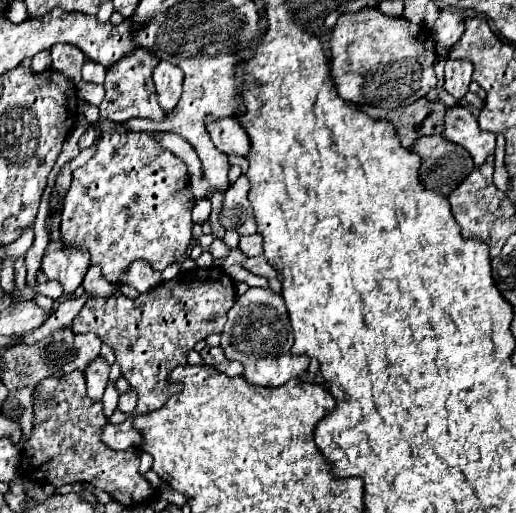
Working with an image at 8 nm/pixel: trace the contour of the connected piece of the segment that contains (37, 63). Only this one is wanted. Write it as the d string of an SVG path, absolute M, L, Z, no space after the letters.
M39 52L31 58L31 70L33 72L43 72L51 70L51 54L49 52Z

